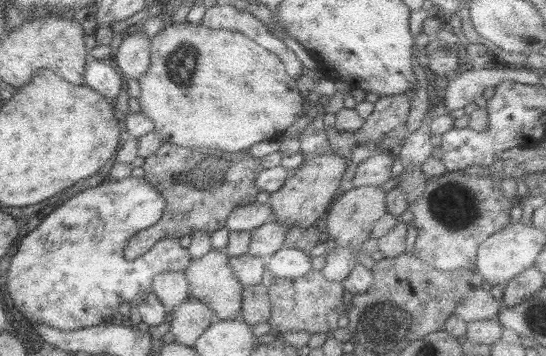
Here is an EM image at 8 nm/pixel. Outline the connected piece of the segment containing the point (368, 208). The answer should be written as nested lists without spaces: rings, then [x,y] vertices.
[[[379,187],[351,188],[342,195],[335,197],[328,206],[329,211],[323,215],[326,221],[325,233],[327,233],[328,239],[331,239],[335,246],[348,247],[352,251],[356,251],[357,261],[365,269],[371,269],[374,261],[369,257],[369,254],[361,253],[362,243],[368,238],[373,222],[386,212],[384,195],[385,193]]]

